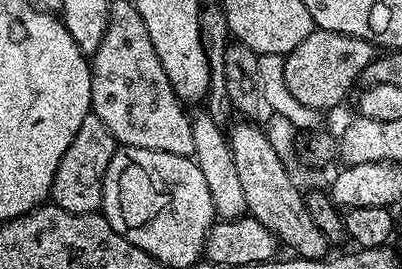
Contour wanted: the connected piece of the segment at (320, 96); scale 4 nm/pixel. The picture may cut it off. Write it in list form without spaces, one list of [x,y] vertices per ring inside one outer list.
[[[316,30],[296,46],[296,50],[286,53],[283,62],[284,82],[293,98],[304,106],[327,110],[334,108],[346,96],[346,91],[359,82],[365,68],[376,59],[375,45],[355,36],[345,36],[339,32]]]

